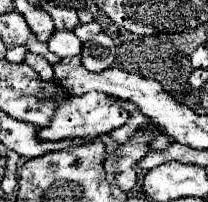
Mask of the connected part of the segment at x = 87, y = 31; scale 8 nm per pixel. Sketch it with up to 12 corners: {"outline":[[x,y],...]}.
{"outline":[[93,20],[77,24],[73,32],[81,42],[91,40],[101,32],[101,26]]}

